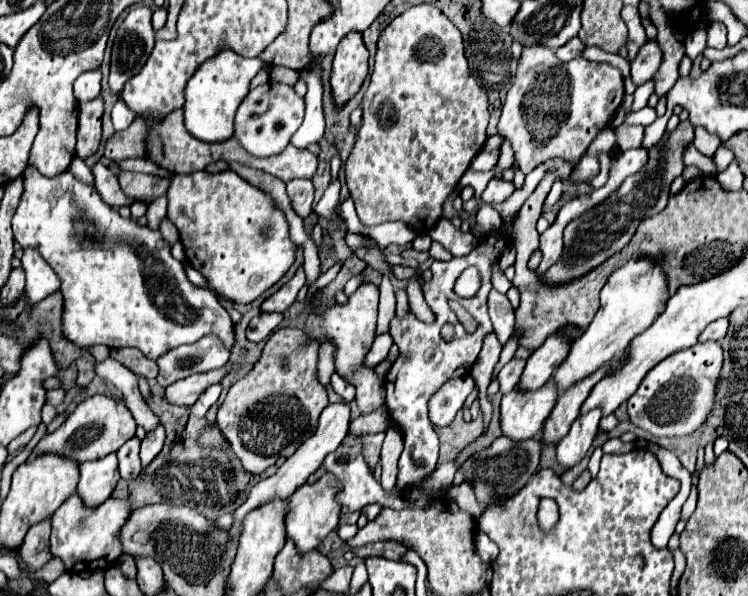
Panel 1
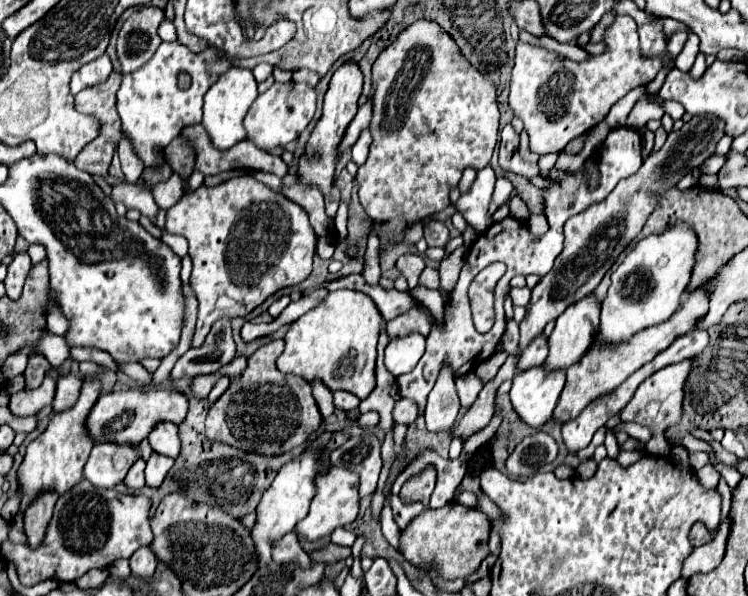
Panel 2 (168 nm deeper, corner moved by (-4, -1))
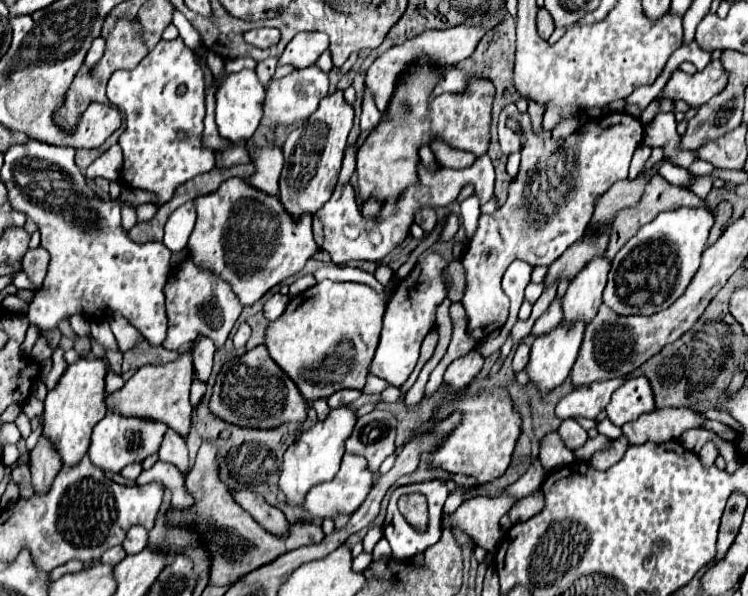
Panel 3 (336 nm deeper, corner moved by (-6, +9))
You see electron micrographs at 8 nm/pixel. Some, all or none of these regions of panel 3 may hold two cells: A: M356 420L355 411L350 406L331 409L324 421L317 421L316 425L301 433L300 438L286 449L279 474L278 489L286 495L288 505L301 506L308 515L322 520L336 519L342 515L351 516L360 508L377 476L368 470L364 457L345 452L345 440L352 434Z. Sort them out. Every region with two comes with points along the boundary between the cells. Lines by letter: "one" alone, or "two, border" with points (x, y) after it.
A: two, border (344, 451), (335, 475), (330, 480), (316, 484), (305, 495), (301, 506)

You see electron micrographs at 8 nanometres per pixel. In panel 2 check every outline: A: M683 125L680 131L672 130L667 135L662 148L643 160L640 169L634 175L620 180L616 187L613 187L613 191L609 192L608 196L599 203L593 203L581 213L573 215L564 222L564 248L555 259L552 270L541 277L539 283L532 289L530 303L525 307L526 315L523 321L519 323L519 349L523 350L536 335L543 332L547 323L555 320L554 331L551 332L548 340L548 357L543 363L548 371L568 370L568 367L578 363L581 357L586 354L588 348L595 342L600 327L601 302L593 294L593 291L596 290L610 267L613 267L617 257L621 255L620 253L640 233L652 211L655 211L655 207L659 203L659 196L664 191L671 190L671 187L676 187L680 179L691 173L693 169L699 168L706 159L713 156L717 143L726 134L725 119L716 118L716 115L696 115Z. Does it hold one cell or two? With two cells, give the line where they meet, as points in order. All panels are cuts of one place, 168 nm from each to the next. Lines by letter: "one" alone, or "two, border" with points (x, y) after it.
A: two, border (592, 294), (587, 294), (572, 302), (555, 320)

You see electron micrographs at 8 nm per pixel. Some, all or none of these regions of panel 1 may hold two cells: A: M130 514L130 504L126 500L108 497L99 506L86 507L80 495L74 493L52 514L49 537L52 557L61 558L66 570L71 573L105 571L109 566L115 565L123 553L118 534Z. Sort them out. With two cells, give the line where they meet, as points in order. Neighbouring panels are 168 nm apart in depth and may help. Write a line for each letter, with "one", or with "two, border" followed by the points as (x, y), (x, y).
A: one

